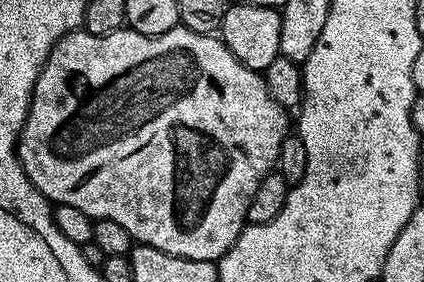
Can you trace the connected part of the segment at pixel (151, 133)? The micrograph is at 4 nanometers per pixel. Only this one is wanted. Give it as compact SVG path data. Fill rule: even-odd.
M184 27L167 31L158 37L148 37L134 29L116 29L111 35L91 35L84 31L65 34L57 40L49 52L41 73L33 85L33 98L29 100L29 113L17 139L17 158L21 161L27 179L51 203L76 207L90 219L111 219L127 227L134 242L150 245L176 257L196 261L220 261L247 222L247 207L251 207L251 195L255 195L259 183L274 172L277 156L283 147L283 139L290 132L291 121L285 118L286 110L271 95L265 86L262 74L239 63L231 51L216 36L196 33Z

